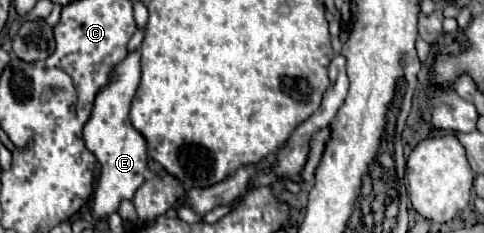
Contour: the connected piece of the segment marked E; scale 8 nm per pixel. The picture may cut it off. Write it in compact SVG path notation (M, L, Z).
M138 49L128 53L116 67L112 69L112 77L106 87L94 99L92 113L88 123L84 125L84 143L96 155L100 163L100 179L94 191L94 217L108 217L118 211L122 199L132 199L136 189L144 183L146 167L148 167L148 143L144 135L140 135L130 123L130 103L140 83L140 53Z

